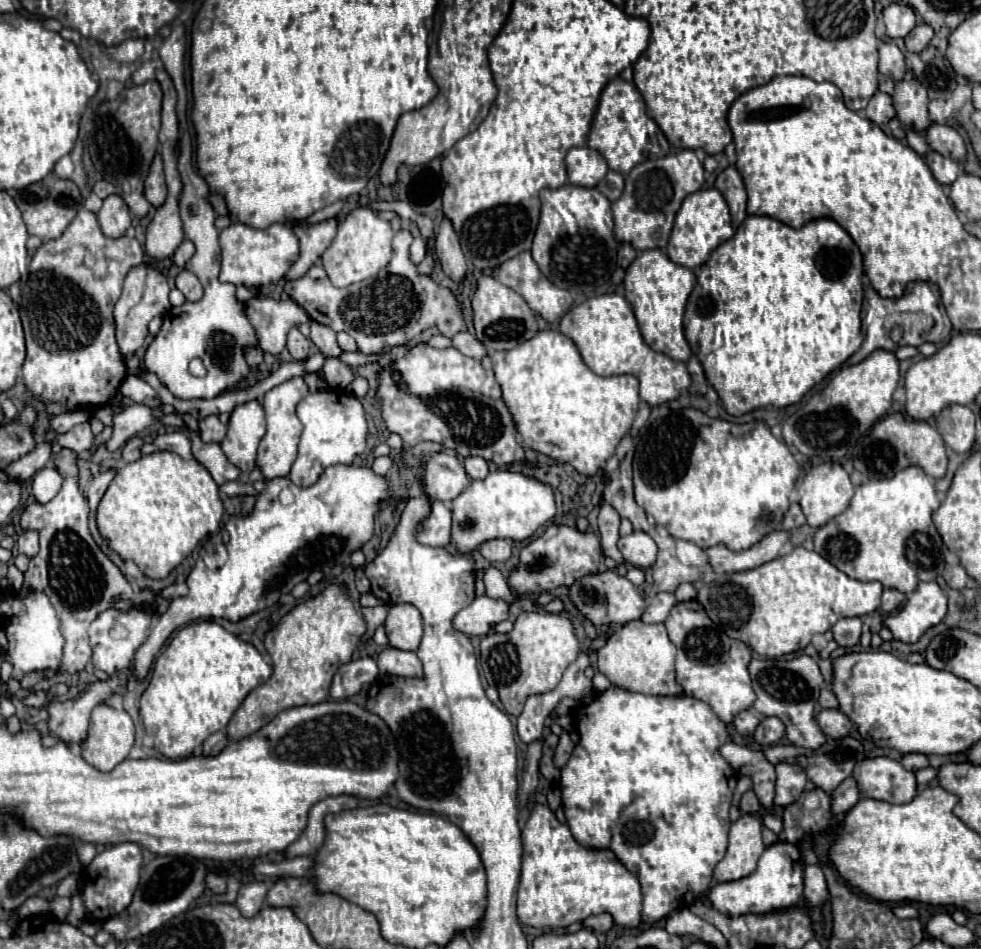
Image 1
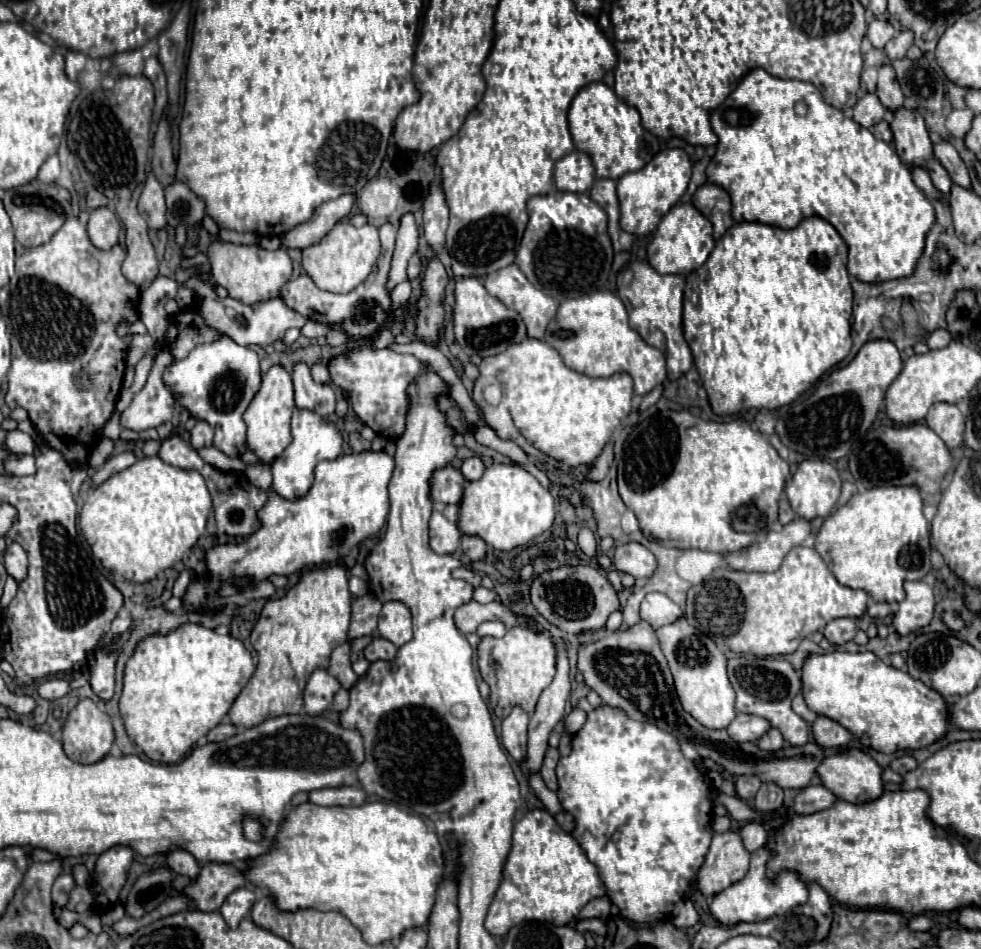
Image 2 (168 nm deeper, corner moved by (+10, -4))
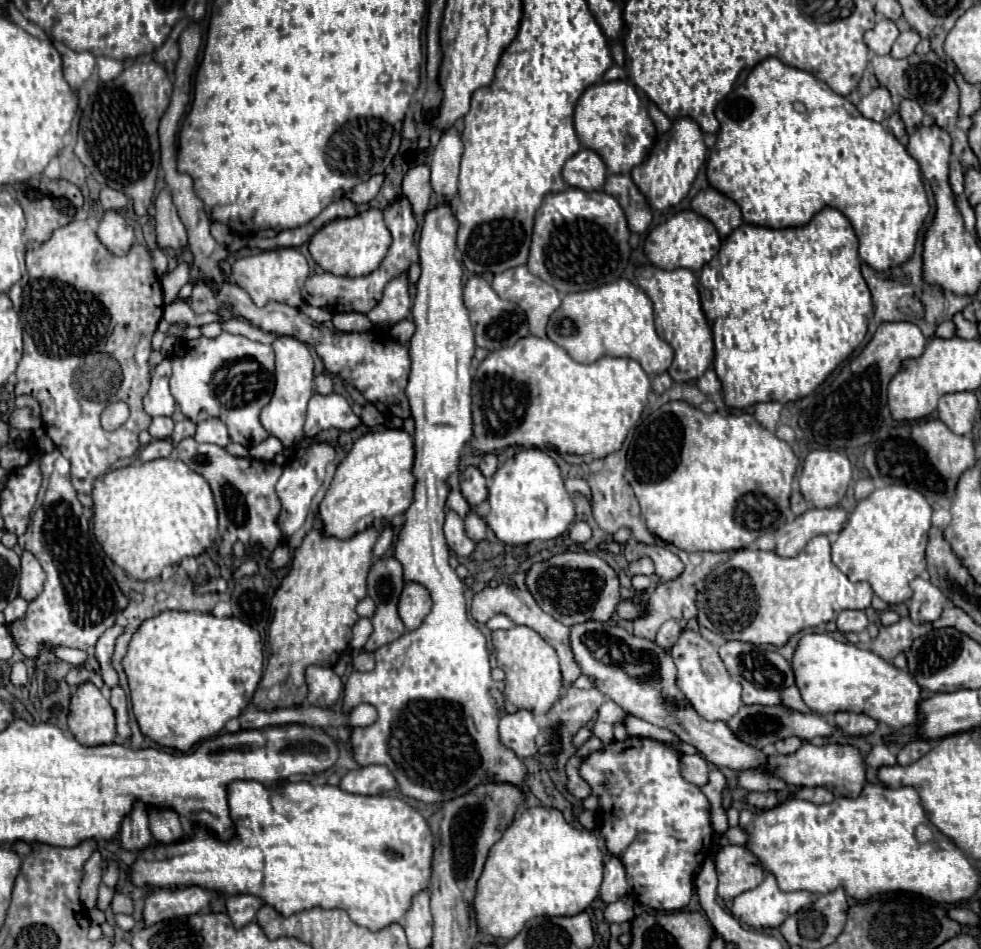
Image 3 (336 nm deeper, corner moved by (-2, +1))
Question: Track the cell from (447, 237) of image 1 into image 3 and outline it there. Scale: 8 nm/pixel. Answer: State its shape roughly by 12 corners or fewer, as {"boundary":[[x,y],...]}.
{"boundary":[[456,128],[442,132],[432,152],[432,190],[450,202],[464,152]]}

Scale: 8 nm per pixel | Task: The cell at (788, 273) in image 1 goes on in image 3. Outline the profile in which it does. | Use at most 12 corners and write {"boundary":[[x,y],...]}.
{"boundary":[[836,208],[699,273],[725,404],[812,394],[873,313]]}

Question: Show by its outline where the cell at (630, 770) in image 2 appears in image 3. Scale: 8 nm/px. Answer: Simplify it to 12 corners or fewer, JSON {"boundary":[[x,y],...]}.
{"boundary":[[664,742],[584,760],[632,894],[682,910],[708,798]]}

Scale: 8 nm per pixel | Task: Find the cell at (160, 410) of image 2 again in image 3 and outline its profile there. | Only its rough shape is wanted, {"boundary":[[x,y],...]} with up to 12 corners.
{"boundary":[[164,358],[144,396],[150,416],[172,416],[172,362]]}

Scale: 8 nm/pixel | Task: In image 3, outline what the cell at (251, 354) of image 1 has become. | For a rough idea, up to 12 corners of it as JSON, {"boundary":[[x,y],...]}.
{"boundary":[[222,332],[176,344],[170,390],[186,418],[232,442],[270,436],[270,344]]}

